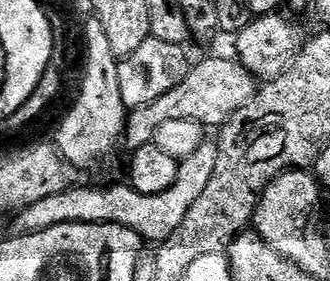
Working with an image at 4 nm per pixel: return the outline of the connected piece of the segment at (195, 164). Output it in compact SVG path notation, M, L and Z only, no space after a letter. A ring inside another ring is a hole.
M207 153L191 156L179 166L179 181L172 189L162 194L140 193L128 183L116 185L106 189L94 187L70 187L54 196L53 206L59 223L112 223L120 224L121 227L130 227L143 236L145 240L161 243L179 231L184 223L188 212L196 201L204 195L213 182L217 173L217 162Z

